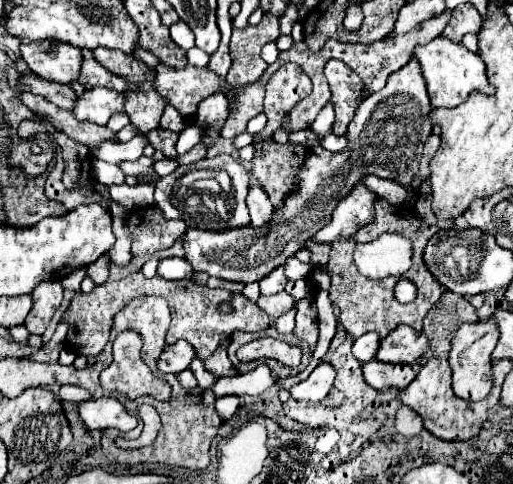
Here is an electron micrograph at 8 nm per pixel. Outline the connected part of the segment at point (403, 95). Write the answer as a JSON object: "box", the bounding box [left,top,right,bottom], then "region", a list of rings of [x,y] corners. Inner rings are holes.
{"box":[183,59,431,283],"region":[[[411,59],[405,67],[391,73],[387,85],[381,91],[371,93],[361,101],[353,121],[349,123],[349,145],[341,153],[329,153],[321,147],[313,147],[299,171],[301,189],[291,195],[281,211],[273,211],[273,219],[263,227],[243,227],[233,231],[201,231],[189,227],[183,237],[185,259],[195,271],[207,273],[217,279],[251,283],[265,277],[277,265],[283,265],[287,257],[295,255],[321,227],[331,221],[331,213],[339,199],[343,199],[363,175],[373,173],[383,179],[397,181],[403,187],[411,187],[419,161],[423,155],[423,143],[431,135],[429,97],[421,67]]]}

